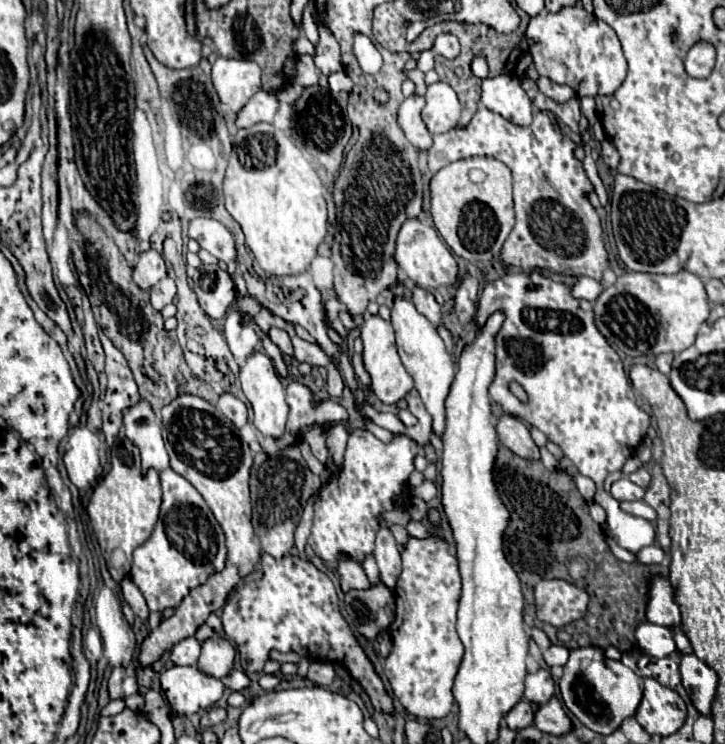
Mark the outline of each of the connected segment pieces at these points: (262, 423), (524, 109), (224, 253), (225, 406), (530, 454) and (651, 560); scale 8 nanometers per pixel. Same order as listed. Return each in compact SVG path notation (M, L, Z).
M251 353L245 359L245 365L241 367L241 385L243 385L243 393L249 399L253 413L255 413L255 427L265 435L265 437L281 437L285 431L285 423L287 423L287 401L285 401L285 387L275 371L275 365L271 361L271 357L267 357L265 353Z
M497 75L483 79L481 105L503 115L515 125L529 125L533 119L533 105L521 83L513 75Z
M197 217L189 225L189 237L195 239L201 249L207 249L213 257L229 263L235 259L235 243L231 233L215 219Z
M223 393L217 401L217 407L221 409L221 413L233 421L235 427L243 427L247 423L247 407L243 401L239 401L237 397L233 397L231 393Z
M503 415L497 421L497 433L499 433L499 441L515 455L523 459L539 459L539 447L531 439L529 427L521 419L513 415Z
M649 545L637 553L637 559L645 565L659 565L663 561L663 557L665 557L665 553L657 545Z

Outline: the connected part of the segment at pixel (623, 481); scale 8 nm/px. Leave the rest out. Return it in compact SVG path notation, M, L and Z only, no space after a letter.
M621 477L619 481L615 481L611 485L611 495L617 501L633 501L633 499L643 499L643 489L639 485L635 485L633 481L629 481L629 477Z

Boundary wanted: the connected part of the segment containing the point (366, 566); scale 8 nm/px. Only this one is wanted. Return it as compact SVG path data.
M374 556L365 557L365 561L363 561L362 567L369 579L370 585L376 585L380 581L380 574Z

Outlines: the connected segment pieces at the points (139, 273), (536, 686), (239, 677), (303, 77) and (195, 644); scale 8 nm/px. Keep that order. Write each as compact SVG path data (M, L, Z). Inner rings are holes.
M155 249L141 253L137 265L133 267L133 281L141 289L151 289L163 277L167 277L167 267L165 267L163 257Z
M537 669L525 679L525 699L531 703L547 703L555 695L555 681L547 669Z
M231 671L229 673L229 677L227 677L227 687L231 689L231 691L241 691L241 689L245 689L247 685L249 685L251 681L249 681L249 677L243 673L243 671Z
M299 55L297 57L297 71L295 71L295 81L297 83L301 83L303 87L317 85L319 75L321 75L321 71L315 67L313 57L309 57L309 55Z
M187 637L171 647L171 661L175 665L197 665L201 643L195 637Z

